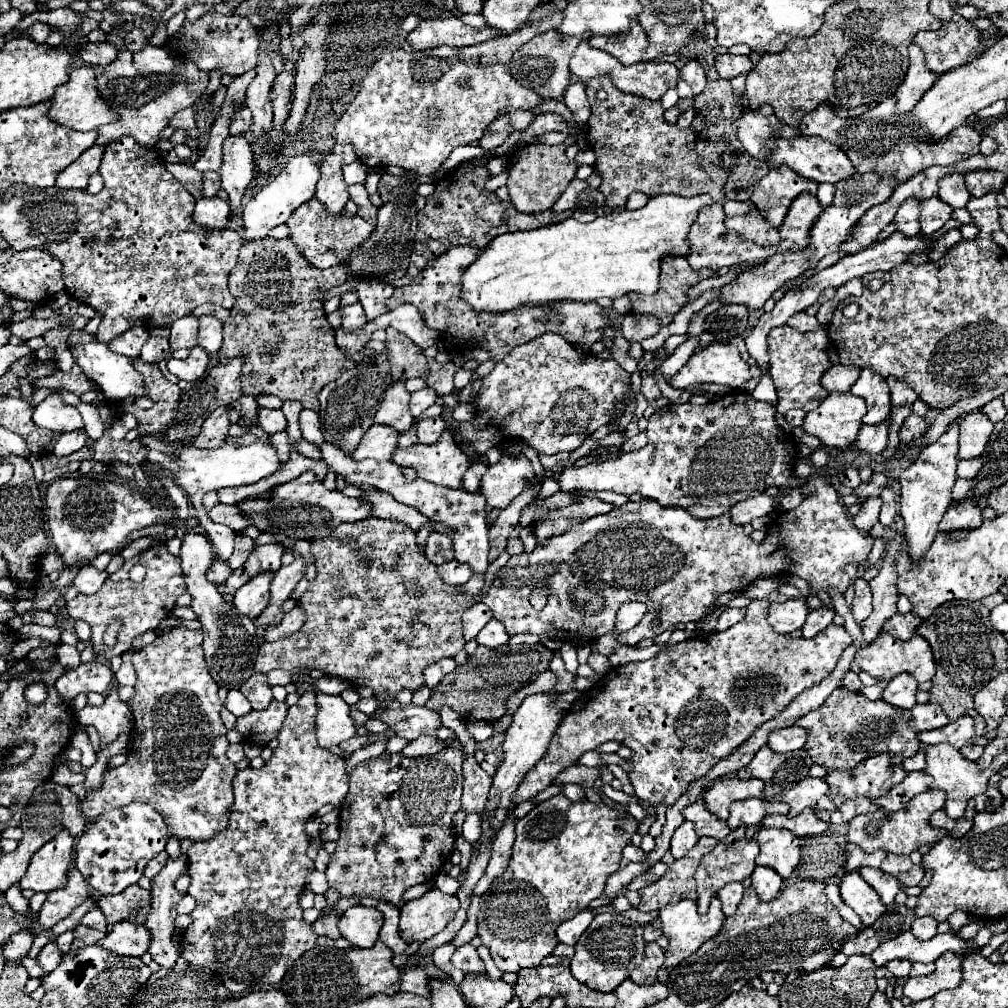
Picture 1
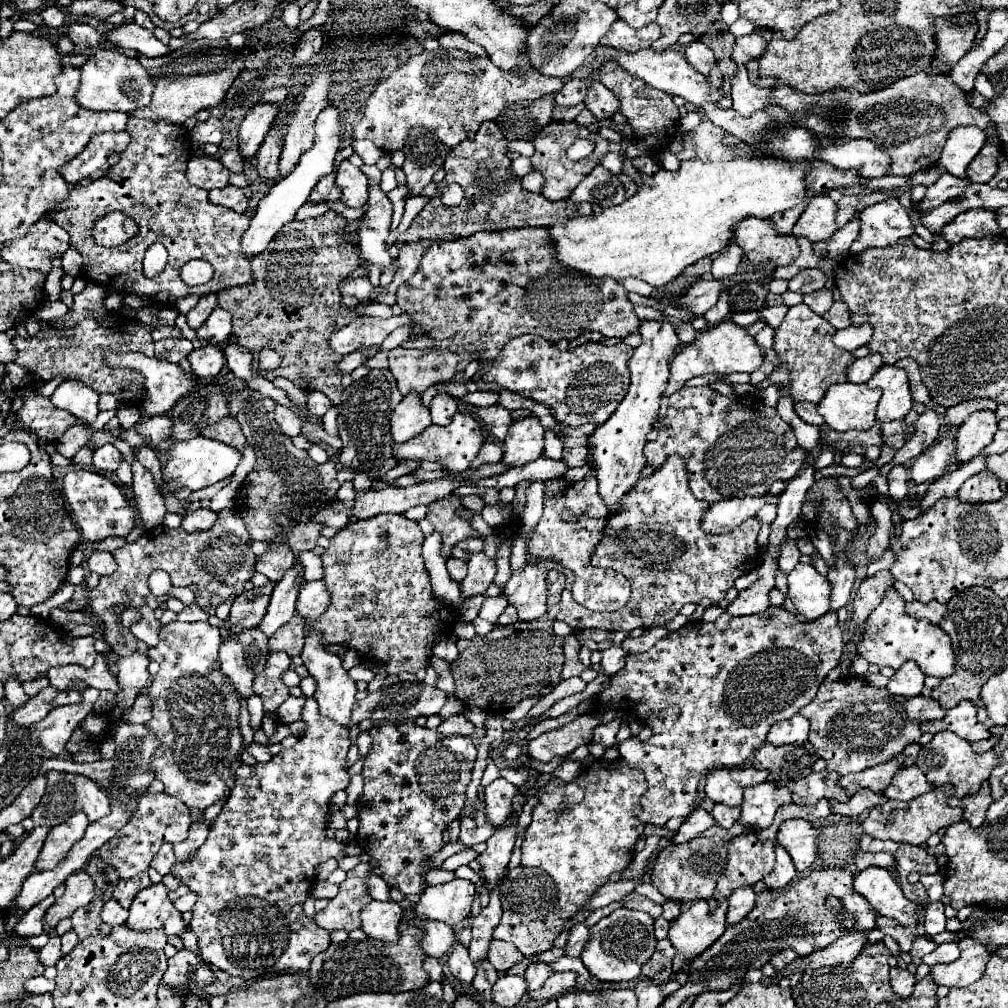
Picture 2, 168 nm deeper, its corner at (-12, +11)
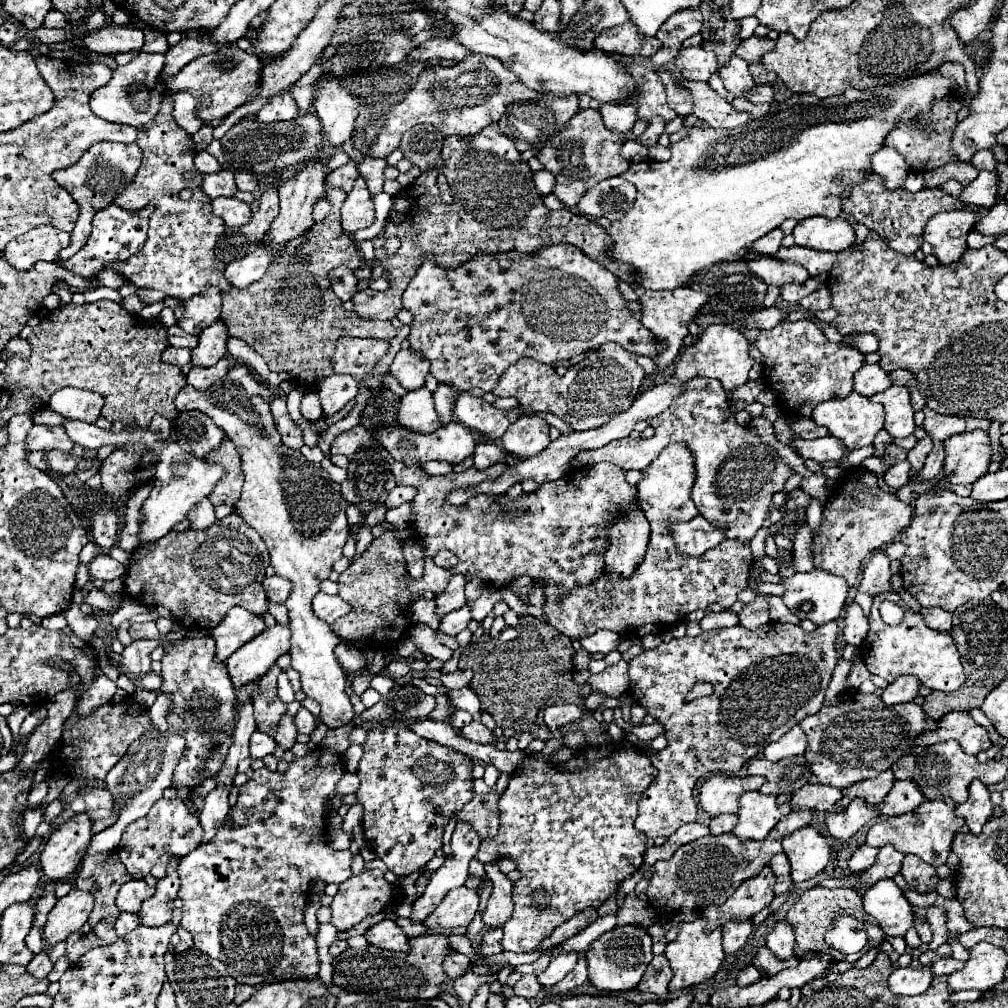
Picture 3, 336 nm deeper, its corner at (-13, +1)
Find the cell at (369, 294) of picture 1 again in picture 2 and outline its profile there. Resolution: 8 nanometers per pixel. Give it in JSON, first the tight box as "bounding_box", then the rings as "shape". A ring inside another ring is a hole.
{"bounding_box":[359,166,395,270],"shape":[[[361,166],[361,172],[369,178],[369,208],[363,214],[363,226],[359,230],[359,254],[369,266],[387,270],[395,260],[387,252],[387,236],[391,226],[393,204],[387,194],[379,188],[381,170],[377,166]]]}

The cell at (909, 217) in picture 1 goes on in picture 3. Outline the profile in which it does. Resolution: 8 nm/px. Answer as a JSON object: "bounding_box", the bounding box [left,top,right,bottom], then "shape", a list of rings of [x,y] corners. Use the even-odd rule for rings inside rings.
{"bounding_box":[958,170,1000,206],"shape":[[[982,170],[978,178],[964,188],[962,196],[958,198],[964,204],[974,204],[974,206],[994,206],[996,204],[996,192],[1000,184],[1000,174],[996,170]]]}

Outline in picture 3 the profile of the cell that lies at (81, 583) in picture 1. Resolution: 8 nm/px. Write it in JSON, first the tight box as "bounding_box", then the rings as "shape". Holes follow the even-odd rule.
{"bounding_box":[88,554,124,582],"shape":[[[108,554],[96,556],[96,558],[90,562],[88,568],[90,568],[90,576],[92,576],[92,578],[104,580],[104,582],[124,576],[124,566],[122,566],[120,562],[116,562],[114,558],[110,558]]]}

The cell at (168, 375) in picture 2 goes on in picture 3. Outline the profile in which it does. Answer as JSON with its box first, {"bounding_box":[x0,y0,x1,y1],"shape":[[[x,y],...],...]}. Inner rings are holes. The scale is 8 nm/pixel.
{"bounding_box":[174,364,354,728],"shape":[[[236,364],[224,380],[218,380],[208,390],[184,386],[174,398],[174,406],[180,412],[204,412],[236,446],[242,458],[244,486],[234,510],[262,536],[276,574],[292,582],[292,592],[286,600],[292,630],[292,668],[302,676],[302,692],[320,704],[320,720],[328,728],[336,728],[352,722],[354,710],[344,690],[346,674],[334,656],[340,638],[336,638],[324,620],[316,618],[312,612],[312,598],[320,592],[320,582],[330,578],[332,564],[342,556],[348,538],[348,502],[340,494],[340,484],[332,482],[320,464],[308,462],[302,452],[290,450],[280,442],[270,414],[270,400],[272,390],[262,384],[248,366]]]}

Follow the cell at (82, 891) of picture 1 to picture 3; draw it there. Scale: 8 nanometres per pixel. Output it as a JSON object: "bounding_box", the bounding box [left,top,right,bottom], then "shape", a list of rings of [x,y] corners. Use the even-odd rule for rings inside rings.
{"bounding_box":[42,888,92,946],"shape":[[[72,888],[70,894],[60,898],[56,906],[50,910],[48,920],[44,924],[42,936],[50,946],[56,946],[58,942],[66,940],[74,930],[78,930],[92,912],[92,894],[82,892],[78,888]]]}

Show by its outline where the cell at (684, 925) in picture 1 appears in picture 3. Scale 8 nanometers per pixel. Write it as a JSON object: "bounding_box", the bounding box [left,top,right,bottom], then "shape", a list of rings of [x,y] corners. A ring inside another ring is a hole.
{"bounding_box":[664,918,724,990],"shape":[[[698,918],[694,922],[682,924],[676,940],[666,946],[664,956],[668,958],[670,968],[674,972],[674,978],[670,982],[670,990],[680,990],[680,988],[688,988],[688,986],[700,984],[700,982],[712,978],[716,974],[716,970],[720,968],[720,962],[724,958],[722,932],[720,930],[706,932],[706,918]]]}

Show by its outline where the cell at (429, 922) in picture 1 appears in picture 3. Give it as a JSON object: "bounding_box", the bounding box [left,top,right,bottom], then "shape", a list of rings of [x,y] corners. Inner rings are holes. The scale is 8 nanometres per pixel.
{"bounding_box":[426,886,478,928],"shape":[[[466,886],[454,888],[446,894],[446,898],[436,906],[436,910],[426,918],[426,928],[456,928],[456,926],[468,926],[478,912],[478,892]]]}

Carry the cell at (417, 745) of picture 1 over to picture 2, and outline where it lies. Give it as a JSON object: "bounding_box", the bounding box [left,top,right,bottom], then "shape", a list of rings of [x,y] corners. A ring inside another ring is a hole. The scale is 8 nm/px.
{"bounding_box":[437,714,475,736],"shape":[[[457,714],[457,716],[451,716],[449,720],[445,720],[441,726],[437,726],[439,734],[447,734],[447,736],[453,736],[453,734],[465,734],[465,736],[473,736],[475,728],[473,724],[463,716],[463,714]]]}

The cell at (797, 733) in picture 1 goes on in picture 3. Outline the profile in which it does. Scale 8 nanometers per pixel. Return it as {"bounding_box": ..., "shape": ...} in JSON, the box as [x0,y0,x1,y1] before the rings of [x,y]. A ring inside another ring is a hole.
{"bounding_box":[764,726,806,762],"shape":[[[800,726],[792,728],[790,732],[786,732],[780,740],[768,744],[764,748],[764,756],[770,760],[770,762],[778,762],[786,756],[794,756],[794,754],[804,754],[804,748],[806,748],[806,736],[802,732]]]}

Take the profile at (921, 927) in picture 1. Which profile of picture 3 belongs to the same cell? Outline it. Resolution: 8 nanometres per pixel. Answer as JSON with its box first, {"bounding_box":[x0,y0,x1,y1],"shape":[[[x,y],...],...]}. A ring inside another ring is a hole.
{"bounding_box":[926,906,948,950],"shape":[[[930,906],[928,908],[928,914],[926,914],[928,922],[930,922],[930,928],[932,928],[932,942],[930,942],[930,948],[936,950],[940,944],[948,942],[948,930],[946,930],[946,910],[940,908],[940,906]]]}

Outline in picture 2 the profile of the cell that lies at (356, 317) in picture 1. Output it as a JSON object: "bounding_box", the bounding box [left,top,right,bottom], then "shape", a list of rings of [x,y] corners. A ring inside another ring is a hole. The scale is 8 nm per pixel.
{"bounding_box":[339,278,373,304],"shape":[[[355,278],[355,280],[345,280],[339,286],[343,296],[355,296],[361,304],[369,304],[371,302],[371,290],[373,284],[367,278]]]}

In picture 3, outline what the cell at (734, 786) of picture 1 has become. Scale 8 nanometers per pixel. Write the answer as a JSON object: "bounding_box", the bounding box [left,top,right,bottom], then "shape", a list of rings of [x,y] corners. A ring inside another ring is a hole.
{"bounding_box":[700,774,764,814],"shape":[[[714,774],[700,786],[700,806],[710,814],[736,814],[738,798],[748,790],[758,790],[764,776],[726,776]]]}

